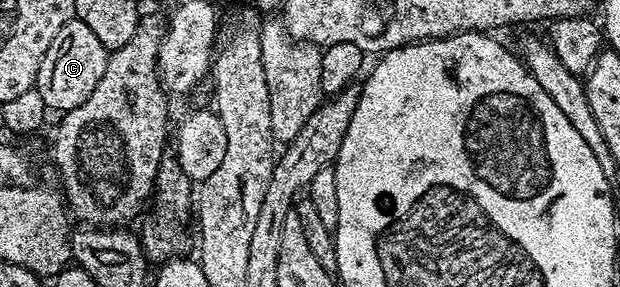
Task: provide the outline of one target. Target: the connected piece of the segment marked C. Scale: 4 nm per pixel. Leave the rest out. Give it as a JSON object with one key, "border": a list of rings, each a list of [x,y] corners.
{"border":[[[74,18],[65,23],[60,28],[59,34],[55,34],[55,38],[51,38],[51,46],[47,46],[43,60],[39,62],[35,89],[46,109],[53,111],[54,108],[57,114],[64,114],[75,110],[75,106],[83,106],[83,102],[87,102],[87,98],[91,98],[91,90],[95,90],[99,78],[103,78],[103,70],[107,70],[109,54],[110,49],[105,48],[103,42],[99,42],[99,38],[95,38],[95,33],[87,27],[87,22]]]}

